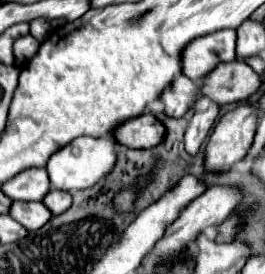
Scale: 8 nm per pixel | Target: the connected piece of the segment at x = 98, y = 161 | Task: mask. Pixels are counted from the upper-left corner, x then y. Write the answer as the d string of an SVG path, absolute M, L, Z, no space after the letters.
M80 137L74 139L72 143L68 143L66 147L62 147L60 151L56 151L48 165L46 171L50 175L50 183L54 189L62 189L62 191L82 191L88 187L94 187L96 183L100 183L100 179L104 179L104 175L108 175L108 171L112 171L116 163L116 141L110 137Z

